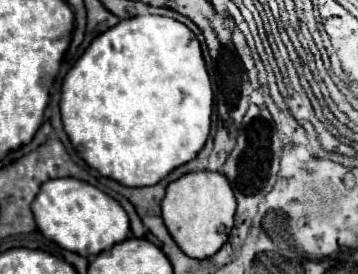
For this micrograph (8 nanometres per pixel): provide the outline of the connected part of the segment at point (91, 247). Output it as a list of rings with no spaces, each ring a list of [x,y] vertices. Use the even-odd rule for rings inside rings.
[[[77,178],[47,180],[35,196],[31,210],[35,214],[37,228],[47,240],[81,256],[97,256],[99,252],[125,240],[131,232],[129,216],[123,206],[99,188]]]

